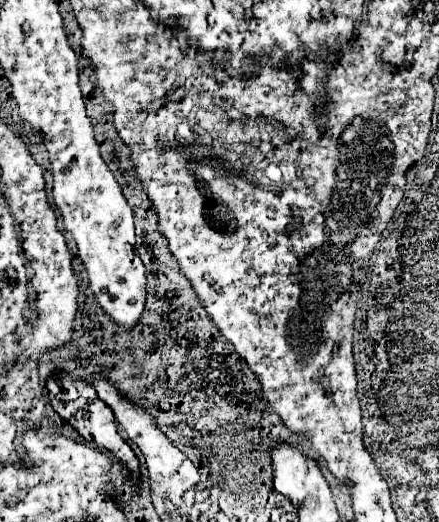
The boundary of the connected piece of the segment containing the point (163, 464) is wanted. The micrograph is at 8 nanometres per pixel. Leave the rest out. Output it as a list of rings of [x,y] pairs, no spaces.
[[[96,375],[96,377],[92,379],[92,385],[96,387],[98,397],[114,411],[116,421],[126,429],[126,433],[128,433],[128,437],[132,439],[132,443],[136,443],[138,449],[142,451],[142,455],[144,455],[144,459],[146,459],[146,465],[148,465],[148,473],[150,473],[150,485],[168,485],[168,479],[176,473],[176,469],[182,465],[182,461],[184,461],[186,457],[164,437],[164,433],[156,427],[154,417],[152,417],[150,413],[142,411],[140,407],[128,403],[128,401],[106,381],[106,377]]]

